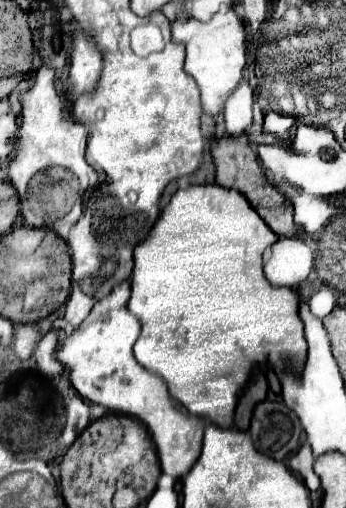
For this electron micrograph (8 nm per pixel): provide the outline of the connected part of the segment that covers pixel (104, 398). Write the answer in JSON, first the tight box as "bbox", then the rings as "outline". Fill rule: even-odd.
{"bbox":[57,281,205,481],"outline":[[[129,281],[117,285],[105,299],[101,299],[93,307],[93,311],[81,323],[81,327],[67,335],[67,339],[59,347],[57,357],[69,369],[71,385],[77,389],[81,397],[89,399],[91,403],[109,407],[111,411],[133,415],[147,425],[157,445],[163,473],[171,475],[177,481],[189,473],[193,461],[201,455],[201,423],[205,425],[205,419],[179,411],[173,405],[169,391],[165,391],[165,383],[161,383],[157,375],[145,371],[145,367],[137,363],[133,355],[133,345],[139,337],[141,323],[135,315],[129,315],[127,311],[129,295]]]}

